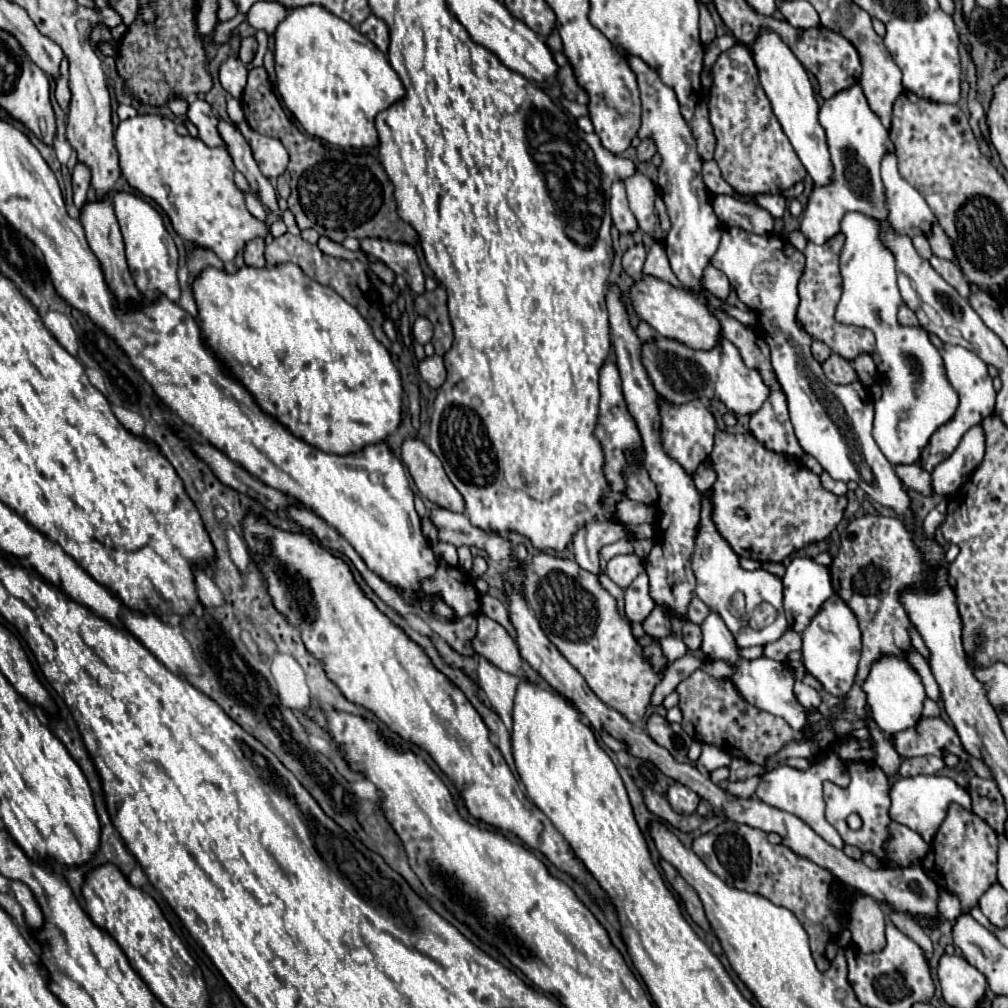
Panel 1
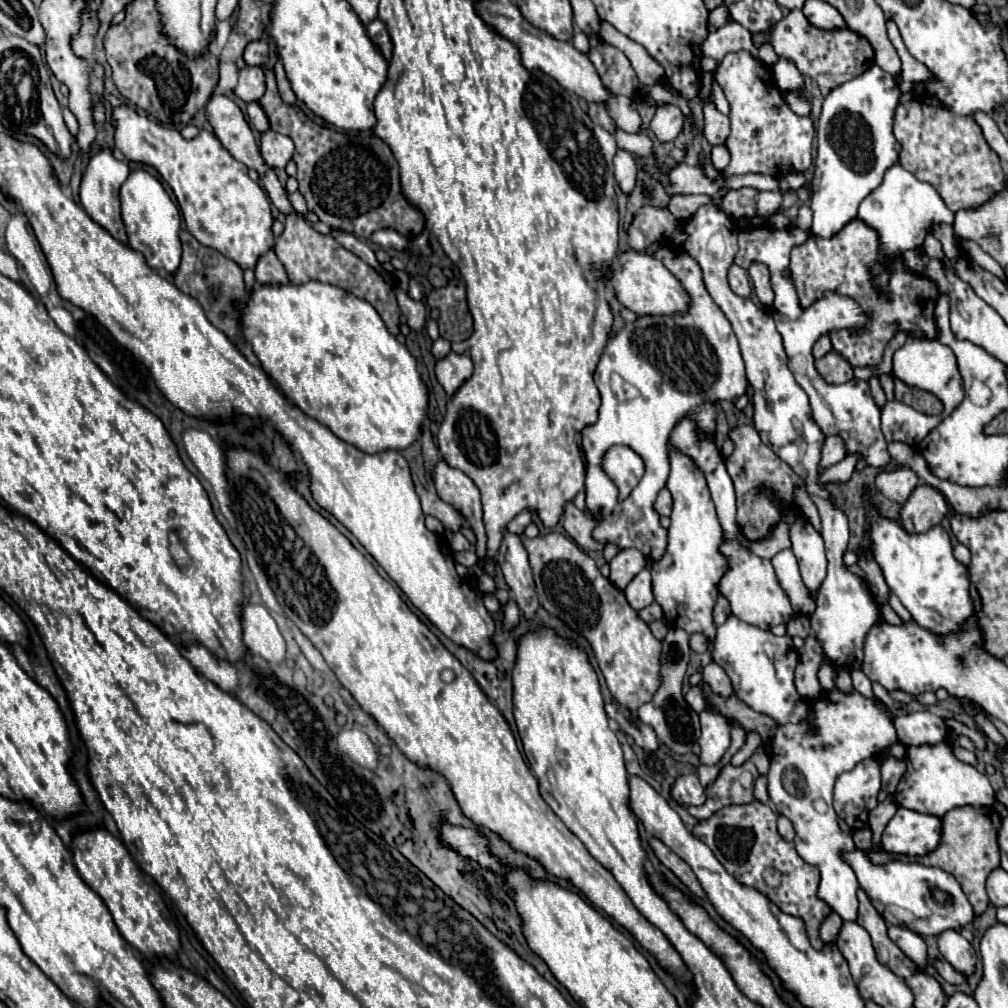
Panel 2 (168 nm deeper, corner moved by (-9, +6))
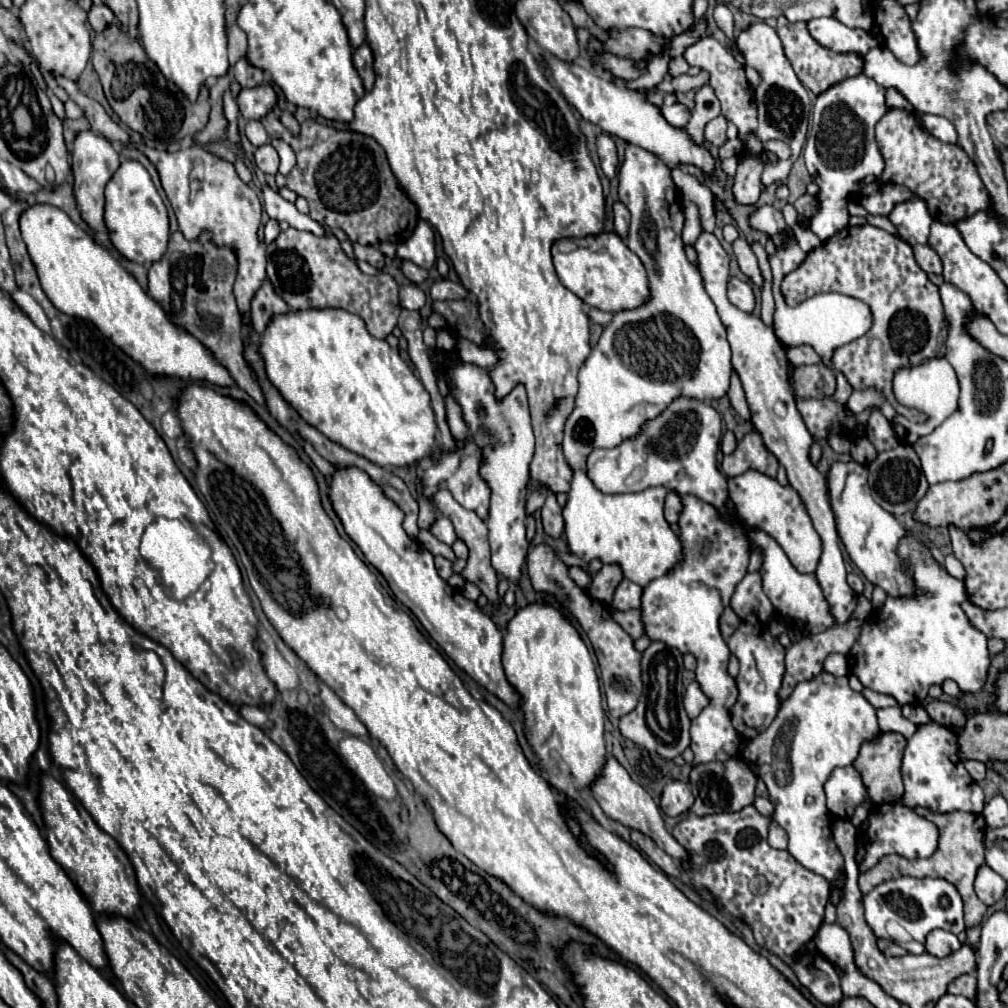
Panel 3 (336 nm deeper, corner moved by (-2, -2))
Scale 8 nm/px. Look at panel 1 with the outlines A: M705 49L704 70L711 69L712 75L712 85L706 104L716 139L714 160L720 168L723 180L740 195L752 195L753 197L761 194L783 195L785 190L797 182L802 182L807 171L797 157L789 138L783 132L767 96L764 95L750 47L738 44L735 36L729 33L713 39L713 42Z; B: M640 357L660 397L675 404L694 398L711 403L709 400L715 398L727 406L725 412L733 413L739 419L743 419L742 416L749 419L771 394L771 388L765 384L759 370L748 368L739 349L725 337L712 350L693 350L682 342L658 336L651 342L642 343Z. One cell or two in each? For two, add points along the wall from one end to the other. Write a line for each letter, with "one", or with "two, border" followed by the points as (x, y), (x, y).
A: two, border (738, 44), (732, 45), (723, 51), (716, 58), (711, 69)
B: one

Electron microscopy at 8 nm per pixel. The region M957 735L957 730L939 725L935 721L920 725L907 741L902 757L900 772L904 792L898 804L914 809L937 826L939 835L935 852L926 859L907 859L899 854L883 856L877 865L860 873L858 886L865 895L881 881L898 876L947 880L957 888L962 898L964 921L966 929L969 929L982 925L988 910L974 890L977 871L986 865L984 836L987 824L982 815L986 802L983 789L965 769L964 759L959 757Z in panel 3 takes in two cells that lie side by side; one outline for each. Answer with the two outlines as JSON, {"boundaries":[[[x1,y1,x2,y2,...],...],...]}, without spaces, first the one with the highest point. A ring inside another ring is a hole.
{"boundaries":[[[935,721,917,727,917,732,907,741,902,757,900,772,904,784,904,792,900,800,898,800,898,804,911,809,924,808,926,811,934,812,934,814,950,814,957,811,982,814,986,803,984,791,965,769,964,759,959,757,957,735,957,730,939,725]],[[920,807,915,808,914,811,924,818,928,818,938,828,938,846,933,855,926,859,907,859,899,856,899,854,883,856,878,860,877,865,873,865,871,869,866,869,865,872,860,873,860,876,858,876,859,889,865,895,865,893,870,893,870,890,881,881,891,880,898,876,947,880,957,888,962,898,966,929,982,925,988,907,979,900,977,893,975,893,974,882,979,868,986,865,984,836,987,824,984,816,961,811,951,812,950,814,934,814,934,812,926,811,926,809]]]}

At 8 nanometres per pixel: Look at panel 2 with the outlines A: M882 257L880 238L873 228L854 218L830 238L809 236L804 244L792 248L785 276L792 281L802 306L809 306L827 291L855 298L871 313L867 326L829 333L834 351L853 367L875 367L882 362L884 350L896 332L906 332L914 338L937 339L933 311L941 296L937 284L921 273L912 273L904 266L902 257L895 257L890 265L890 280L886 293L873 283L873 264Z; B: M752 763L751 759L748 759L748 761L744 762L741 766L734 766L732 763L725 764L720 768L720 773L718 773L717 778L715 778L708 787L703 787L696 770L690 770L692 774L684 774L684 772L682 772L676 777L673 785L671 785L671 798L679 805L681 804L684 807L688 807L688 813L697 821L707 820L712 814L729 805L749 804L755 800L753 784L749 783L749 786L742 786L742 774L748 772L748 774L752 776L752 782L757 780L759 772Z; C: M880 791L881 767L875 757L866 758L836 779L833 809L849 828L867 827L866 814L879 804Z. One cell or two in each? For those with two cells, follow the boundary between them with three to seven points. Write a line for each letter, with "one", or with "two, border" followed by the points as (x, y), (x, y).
A: one
B: two, border (705, 787), (705, 799), (703, 802), (699, 805), (690, 805), (688, 807)
C: one

